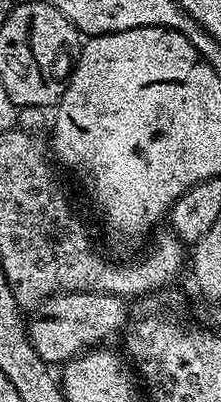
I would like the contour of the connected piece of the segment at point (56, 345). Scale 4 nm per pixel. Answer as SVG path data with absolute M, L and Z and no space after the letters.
M63 293L41 302L28 315L29 343L50 364L64 364L78 354L100 347L108 338L120 335L130 321L124 297L106 293Z

